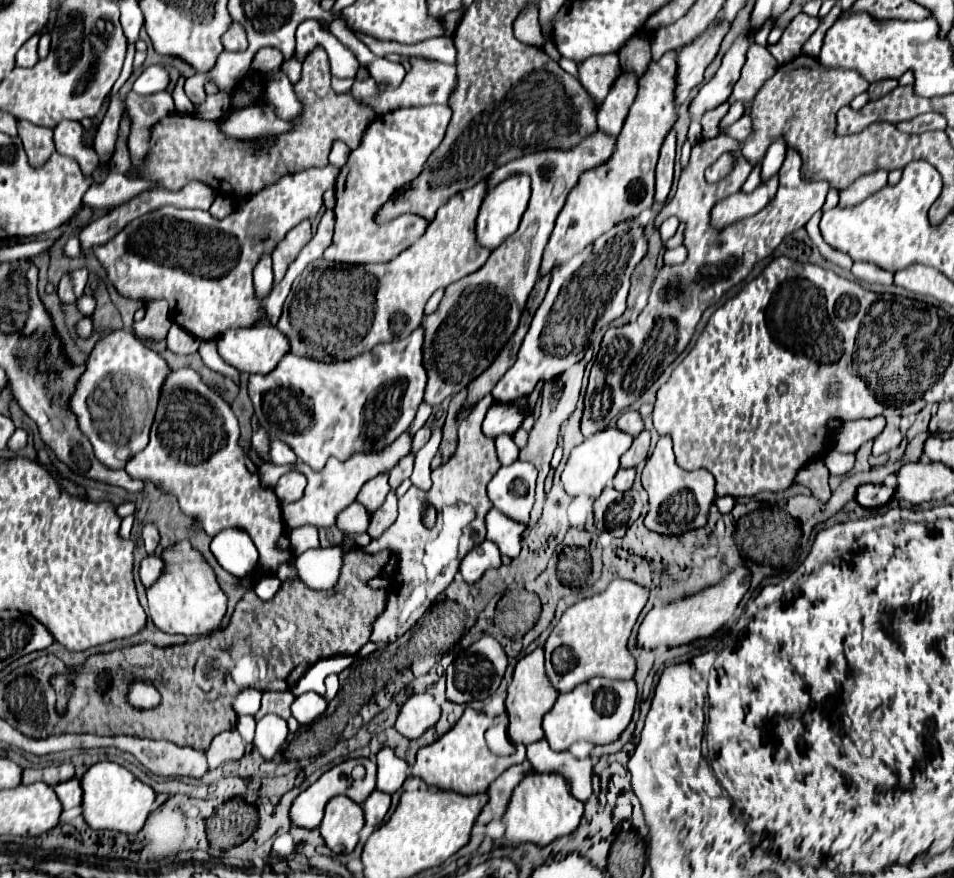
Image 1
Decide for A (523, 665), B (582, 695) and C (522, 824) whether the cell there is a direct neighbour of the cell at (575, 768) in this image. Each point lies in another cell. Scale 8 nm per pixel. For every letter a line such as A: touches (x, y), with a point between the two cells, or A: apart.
A: touches (535, 741)
B: touches (550, 746)
C: touches (564, 779)

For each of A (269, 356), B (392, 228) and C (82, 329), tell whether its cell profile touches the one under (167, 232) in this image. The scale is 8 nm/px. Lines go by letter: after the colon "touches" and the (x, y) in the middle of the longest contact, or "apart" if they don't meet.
A: touches (233, 327)
B: touches (337, 176)
C: apart

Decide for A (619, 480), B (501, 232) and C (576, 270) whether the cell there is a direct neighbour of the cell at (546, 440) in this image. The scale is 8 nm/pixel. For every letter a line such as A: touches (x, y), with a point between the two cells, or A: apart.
A: apart
B: apart
C: touches (563, 372)

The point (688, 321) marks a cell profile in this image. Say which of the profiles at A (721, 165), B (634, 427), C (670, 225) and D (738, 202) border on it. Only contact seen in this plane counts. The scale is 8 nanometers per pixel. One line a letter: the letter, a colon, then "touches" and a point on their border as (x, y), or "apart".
A: touches (711, 165)
B: touches (622, 412)
C: touches (669, 217)
D: touches (745, 217)

